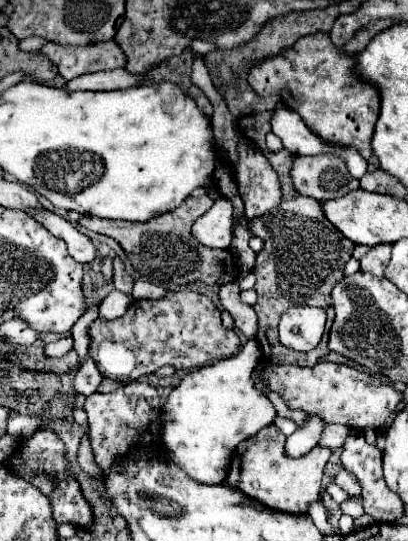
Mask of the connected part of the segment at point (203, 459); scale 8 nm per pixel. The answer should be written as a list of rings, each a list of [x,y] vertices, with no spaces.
[[[250,339],[234,357],[190,371],[170,391],[160,415],[162,447],[170,461],[182,467],[194,481],[208,485],[222,483],[228,475],[228,463],[238,443],[254,437],[272,421],[284,435],[294,433],[294,421],[276,417],[270,399],[254,387],[252,369],[258,365],[260,357],[262,353],[256,339]]]

